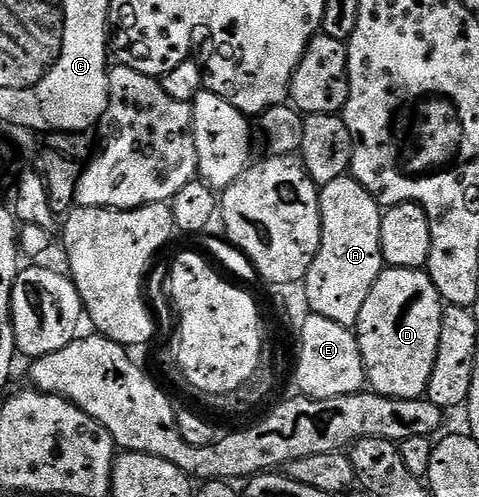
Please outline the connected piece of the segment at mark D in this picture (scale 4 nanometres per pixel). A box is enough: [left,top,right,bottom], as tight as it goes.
[355,269,446,399]

